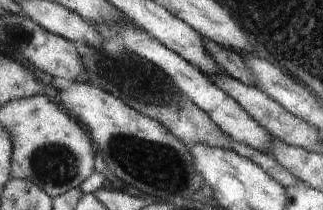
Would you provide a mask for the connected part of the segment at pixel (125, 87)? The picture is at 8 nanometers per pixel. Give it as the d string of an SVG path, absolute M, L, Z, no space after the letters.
M73 43L81 55L84 74L79 81L87 80L89 84L102 88L119 97L137 112L159 121L185 145L198 145L231 150L228 135L201 108L199 108L163 70L159 70L150 60L137 53L121 54L113 58L104 46L96 49L81 43Z

